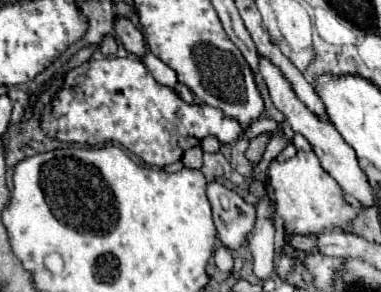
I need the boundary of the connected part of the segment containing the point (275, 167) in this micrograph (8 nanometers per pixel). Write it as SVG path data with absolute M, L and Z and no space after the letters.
M299 150L287 161L272 160L268 168L268 180L274 192L276 212L282 218L286 234L316 238L326 230L348 230L350 222L360 212L358 206L346 202L342 188L324 172L314 152Z

